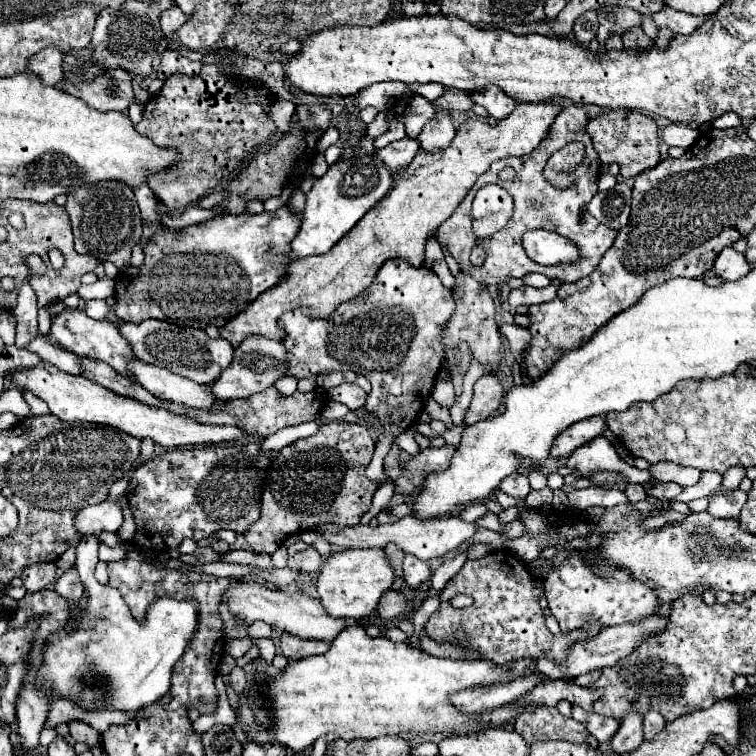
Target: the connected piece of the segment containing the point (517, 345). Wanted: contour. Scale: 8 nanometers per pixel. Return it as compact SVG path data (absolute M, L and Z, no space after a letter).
M501 325L499 329L501 329L501 335L507 339L509 349L511 349L517 365L521 367L521 375L523 375L523 353L531 341L531 333L519 325Z

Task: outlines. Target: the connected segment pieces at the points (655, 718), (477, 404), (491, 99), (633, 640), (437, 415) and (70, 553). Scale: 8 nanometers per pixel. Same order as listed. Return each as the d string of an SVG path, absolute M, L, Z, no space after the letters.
M649 711L643 717L643 735L645 739L653 739L665 727L665 719L657 711Z
M495 373L481 377L475 383L473 401L465 413L465 425L473 425L481 419L487 419L497 411L503 399L503 385Z
M487 87L485 91L477 91L471 95L473 103L481 105L491 119L503 119L507 115L511 115L511 111L515 109L517 101L507 97L501 89L497 87Z
M653 613L651 617L645 617L643 621L635 621L635 625L615 625L615 627L607 627L603 629L595 639L589 641L579 641L569 649L567 655L567 663L563 663L561 667L557 667L551 659L547 657L537 657L537 669L539 675L547 675L547 679L573 679L581 673L589 673L593 669L603 669L609 665L615 665L619 659L627 657L635 647L639 647L649 635L657 635L661 631L665 631L669 625L669 617L663 617L659 613Z
M429 399L429 401L427 401L425 411L427 411L427 415L429 415L431 419L439 419L439 421L443 421L443 423L447 425L447 429L453 427L453 423L451 423L451 415L449 415L449 409L441 407L435 399Z
M71 547L61 556L59 556L59 559L55 561L55 565L59 571L65 572L74 566L75 560L76 560L75 547Z

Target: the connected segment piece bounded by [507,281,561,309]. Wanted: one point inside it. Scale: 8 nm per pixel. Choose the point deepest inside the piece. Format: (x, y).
(526, 295)

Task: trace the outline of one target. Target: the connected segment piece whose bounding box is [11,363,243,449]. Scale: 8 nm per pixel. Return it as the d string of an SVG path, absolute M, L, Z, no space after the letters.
M41 363L33 369L13 373L11 379L23 387L33 391L39 399L43 399L51 413L57 415L63 421L89 421L89 423L99 423L99 425L111 425L115 429L121 429L123 433L137 437L137 439L151 439L153 443L165 447L165 449L175 449L175 447L187 447L187 445L203 445L203 443L221 443L221 441L237 441L243 437L243 431L239 427L231 425L203 425L191 419L189 415L179 415L171 413L167 409L151 409L131 397L117 395L103 385L89 381L85 377L75 377L69 373L59 371L51 363Z

